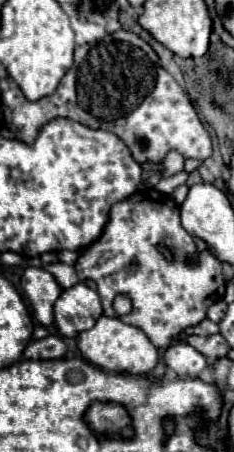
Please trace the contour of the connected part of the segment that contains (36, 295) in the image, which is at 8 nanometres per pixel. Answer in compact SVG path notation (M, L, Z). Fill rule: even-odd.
M28 267L22 275L22 289L28 295L34 315L42 325L54 323L54 303L62 295L62 287L42 267Z

